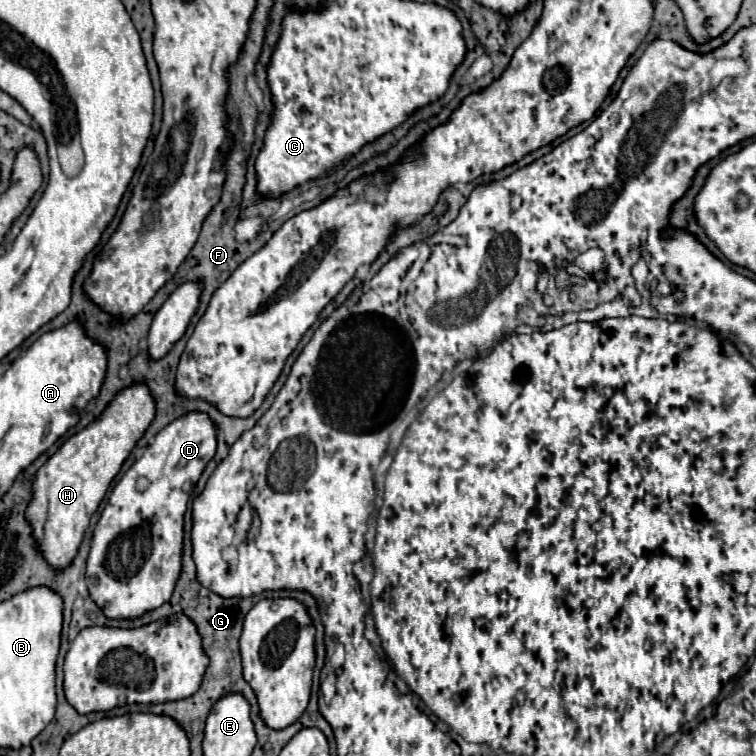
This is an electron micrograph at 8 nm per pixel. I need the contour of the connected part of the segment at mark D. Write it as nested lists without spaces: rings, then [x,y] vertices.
[[[192,412],[186,414],[166,428],[162,428],[154,442],[146,448],[142,458],[132,464],[132,468],[114,486],[112,496],[94,528],[92,548],[88,556],[88,592],[90,598],[102,608],[104,616],[110,620],[136,620],[148,610],[160,608],[170,600],[174,584],[180,576],[182,560],[182,536],[184,536],[184,514],[188,508],[188,496],[182,496],[182,486],[186,482],[196,482],[204,466],[216,454],[216,428],[206,414]]]

